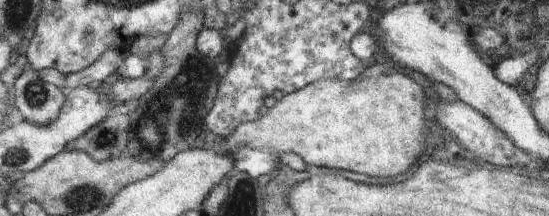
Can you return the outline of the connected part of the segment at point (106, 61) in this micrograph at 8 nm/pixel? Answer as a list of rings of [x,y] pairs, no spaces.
[[[109,49],[105,51],[95,63],[85,67],[83,71],[77,73],[67,73],[65,75],[64,89],[76,89],[79,86],[86,86],[91,82],[102,82],[108,76],[113,75],[118,69],[123,68],[122,64],[127,56],[124,51],[119,49]]]

